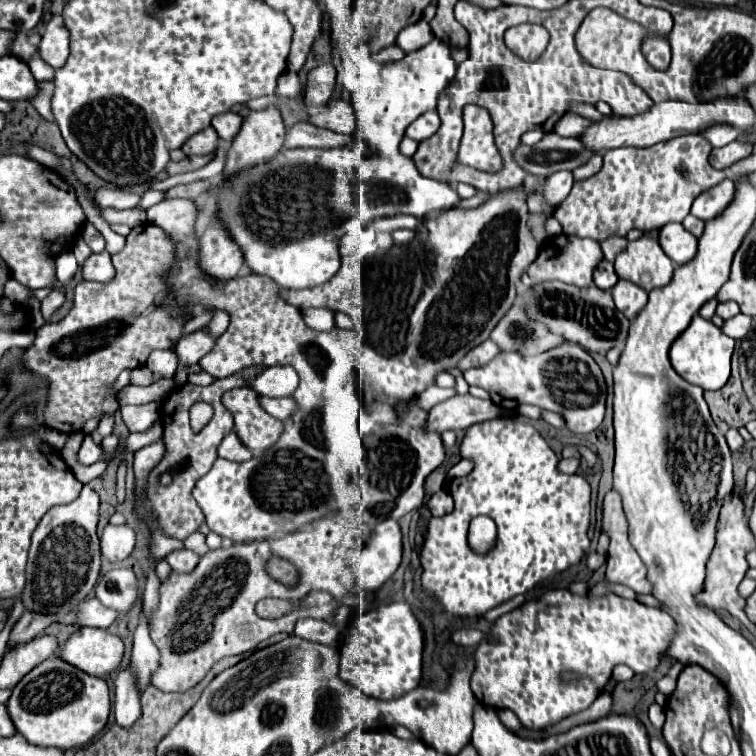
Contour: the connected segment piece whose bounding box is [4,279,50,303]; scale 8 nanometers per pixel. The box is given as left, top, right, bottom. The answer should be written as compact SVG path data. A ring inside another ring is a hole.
M10 279L10 281L6 283L6 289L4 289L4 295L6 295L8 299L12 299L14 303L26 303L28 299L38 299L38 301L42 301L48 293L50 293L48 287L46 287L46 289L38 289L38 291L30 291L30 289L24 287L22 283L16 283L14 279Z

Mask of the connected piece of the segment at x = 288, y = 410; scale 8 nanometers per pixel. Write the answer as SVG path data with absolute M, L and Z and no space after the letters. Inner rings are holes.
M260 397L260 403L264 405L264 409L268 413L272 413L276 419L280 421L286 421L292 417L292 413L298 409L296 401L294 399L270 399L270 397Z

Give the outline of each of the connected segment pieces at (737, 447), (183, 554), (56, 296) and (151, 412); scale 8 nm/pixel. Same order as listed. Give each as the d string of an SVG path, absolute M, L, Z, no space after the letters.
M730 429L730 431L726 433L726 441L728 441L728 445L730 445L730 449L732 449L734 453L740 453L742 447L744 447L744 439L742 439L742 435L740 435L736 429Z
M182 549L182 551L172 551L170 555L166 555L166 561L174 571L188 573L196 569L196 563L200 561L200 557L188 549Z
M56 287L40 305L40 313L44 317L44 321L48 321L52 317L52 313L64 303L64 291L60 287Z
M158 405L120 407L122 419L130 431L146 431L158 419Z

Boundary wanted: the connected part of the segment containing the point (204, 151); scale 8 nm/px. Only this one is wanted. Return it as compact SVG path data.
M206 127L204 131L200 131L198 135L192 135L184 145L182 151L190 157L190 155L210 155L218 149L218 141L220 137L216 135L214 127Z

